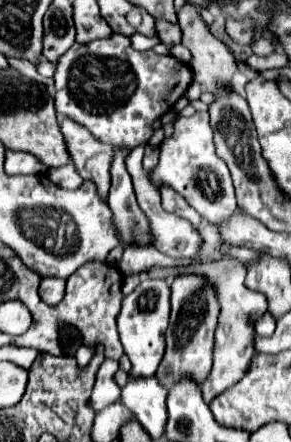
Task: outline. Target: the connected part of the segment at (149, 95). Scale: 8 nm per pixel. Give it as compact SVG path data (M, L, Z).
M113 35L109 39L97 39L87 45L75 43L67 53L59 57L55 73L55 107L75 123L87 127L99 141L121 147L137 147L151 137L149 125L165 115L179 97L185 95L191 85L191 69L169 55L157 55L153 51L135 51L125 35Z

